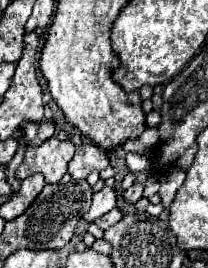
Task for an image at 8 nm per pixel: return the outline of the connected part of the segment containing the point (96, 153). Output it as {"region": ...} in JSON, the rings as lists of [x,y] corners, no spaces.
{"region":[[[84,140],[84,144],[78,149],[68,165],[68,172],[72,174],[72,178],[82,180],[88,178],[88,174],[92,170],[102,170],[110,166],[108,156],[104,154],[104,150],[100,150],[96,144],[86,144],[88,140]]]}

